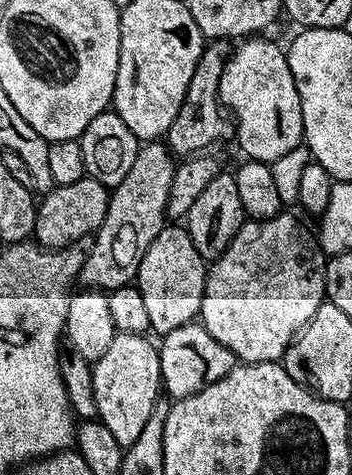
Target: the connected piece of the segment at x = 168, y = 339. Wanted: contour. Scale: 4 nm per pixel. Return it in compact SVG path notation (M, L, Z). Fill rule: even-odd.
M191 322L165 333L157 345L160 358L162 387L167 397L183 400L192 394L200 394L204 386L220 382L236 366L236 358L228 346L220 346L201 322Z

